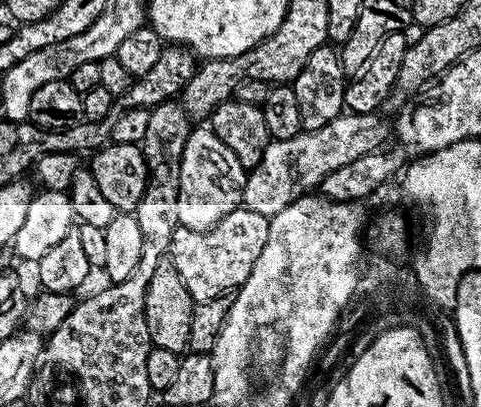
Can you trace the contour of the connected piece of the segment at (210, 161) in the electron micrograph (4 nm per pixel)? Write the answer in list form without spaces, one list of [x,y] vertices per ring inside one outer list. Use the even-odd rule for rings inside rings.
[[[194,128],[187,139],[187,147],[183,147],[183,163],[179,171],[179,226],[195,231],[215,227],[219,219],[223,219],[242,204],[246,176],[246,169],[239,163],[239,159],[235,159],[231,147],[227,147],[218,139],[212,128]]]

